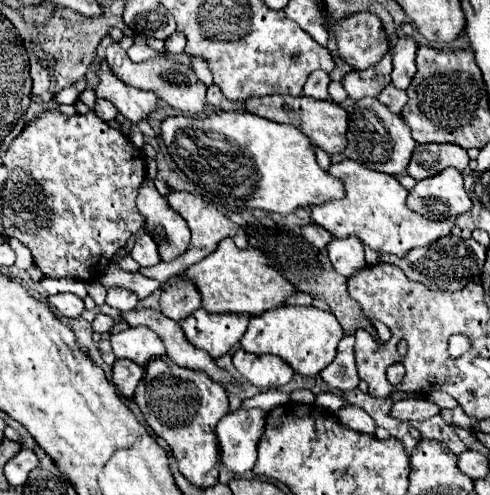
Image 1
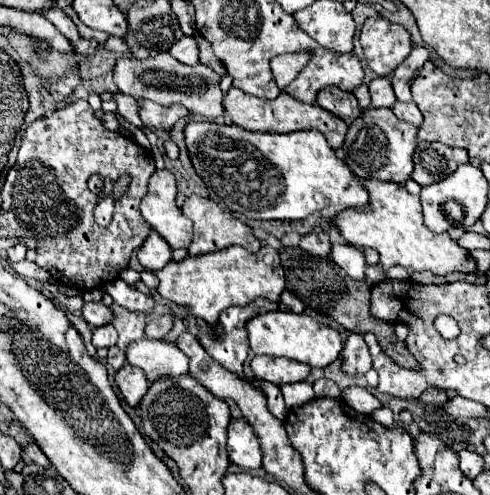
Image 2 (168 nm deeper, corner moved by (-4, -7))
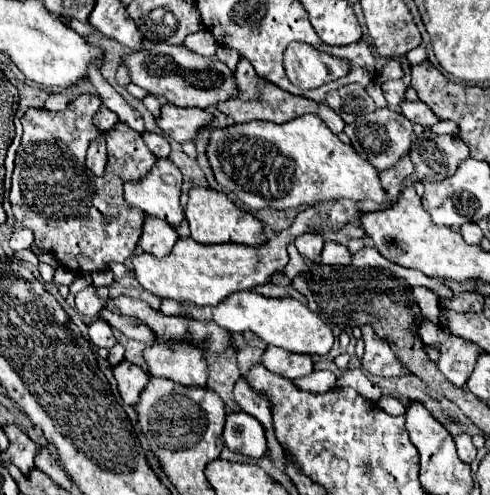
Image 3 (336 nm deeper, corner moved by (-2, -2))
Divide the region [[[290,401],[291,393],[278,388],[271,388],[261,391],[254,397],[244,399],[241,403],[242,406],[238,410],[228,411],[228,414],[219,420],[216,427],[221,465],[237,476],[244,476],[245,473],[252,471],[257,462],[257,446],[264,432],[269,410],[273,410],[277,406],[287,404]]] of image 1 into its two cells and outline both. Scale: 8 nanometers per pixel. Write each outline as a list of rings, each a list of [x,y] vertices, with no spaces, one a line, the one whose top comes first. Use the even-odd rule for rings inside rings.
[[[278,388],[265,389],[254,397],[246,398],[241,403],[241,408],[252,409],[255,407],[263,408],[266,411],[273,410],[281,404],[291,401],[291,393]]]
[[[260,407],[228,411],[219,420],[216,434],[221,465],[237,476],[253,470],[257,462],[257,446],[264,432],[269,411]]]

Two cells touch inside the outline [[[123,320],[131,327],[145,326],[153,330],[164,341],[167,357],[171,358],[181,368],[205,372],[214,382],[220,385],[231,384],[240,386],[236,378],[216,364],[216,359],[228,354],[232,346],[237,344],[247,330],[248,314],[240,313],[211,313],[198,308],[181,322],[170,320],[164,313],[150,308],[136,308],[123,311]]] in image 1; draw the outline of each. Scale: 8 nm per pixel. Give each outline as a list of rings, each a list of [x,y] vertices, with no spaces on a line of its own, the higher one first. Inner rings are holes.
[[[136,308],[130,311],[123,311],[122,317],[131,327],[145,326],[153,330],[155,334],[164,341],[167,357],[171,358],[171,360],[181,368],[205,372],[205,375],[210,376],[214,382],[220,385],[231,384],[232,386],[240,386],[240,384],[238,384],[239,381],[230,376],[227,371],[222,370],[220,365],[216,364],[216,359],[208,355],[208,352],[196,347],[195,344],[191,344],[191,342],[187,340],[180,323],[175,320],[170,320],[167,316],[164,316],[164,313],[161,311],[152,310],[150,308]]]
[[[198,308],[179,323],[191,344],[218,359],[241,340],[247,330],[248,314],[211,313]]]

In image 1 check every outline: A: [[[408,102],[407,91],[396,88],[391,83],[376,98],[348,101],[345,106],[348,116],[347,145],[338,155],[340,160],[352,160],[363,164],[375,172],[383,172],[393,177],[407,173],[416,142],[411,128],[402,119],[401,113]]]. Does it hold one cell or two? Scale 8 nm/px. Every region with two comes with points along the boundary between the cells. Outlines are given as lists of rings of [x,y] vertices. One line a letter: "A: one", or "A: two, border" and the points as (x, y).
A: two, border (377, 97), (389, 111), (400, 115)

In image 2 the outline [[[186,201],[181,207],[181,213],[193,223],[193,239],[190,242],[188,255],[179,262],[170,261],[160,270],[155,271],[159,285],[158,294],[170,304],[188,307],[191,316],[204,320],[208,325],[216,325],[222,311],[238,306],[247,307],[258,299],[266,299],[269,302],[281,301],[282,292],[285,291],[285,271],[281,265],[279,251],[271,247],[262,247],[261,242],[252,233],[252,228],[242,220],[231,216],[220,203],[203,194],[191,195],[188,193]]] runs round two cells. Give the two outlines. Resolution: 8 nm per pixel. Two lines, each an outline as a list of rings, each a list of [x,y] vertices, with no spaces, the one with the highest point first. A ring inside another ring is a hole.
[[[188,193],[185,200],[181,213],[193,223],[193,239],[187,249],[188,255],[191,257],[221,251],[232,245],[240,246],[251,253],[257,252],[261,248],[261,242],[256,239],[250,226],[231,216],[220,203],[214,202],[206,194],[200,197],[200,195]]]
[[[232,245],[197,257],[187,255],[179,262],[171,260],[155,271],[155,275],[160,281],[157,292],[162,299],[179,305],[180,308],[188,307],[191,316],[212,326],[218,323],[222,311],[230,307],[247,307],[260,298],[278,303],[286,288],[285,271],[279,251],[264,246],[254,253]]]

